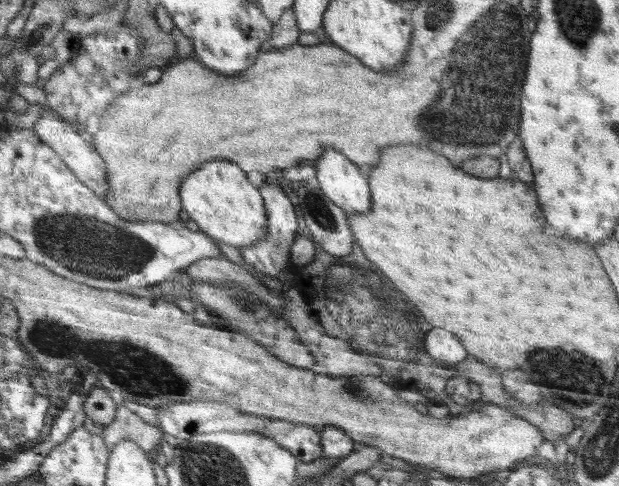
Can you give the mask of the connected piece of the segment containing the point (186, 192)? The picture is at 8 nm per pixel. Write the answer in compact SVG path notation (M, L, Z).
M218 159L204 164L184 180L180 195L184 218L194 220L200 231L216 241L240 249L257 243L268 228L268 212L263 196L256 186L248 182L244 170L232 161Z

